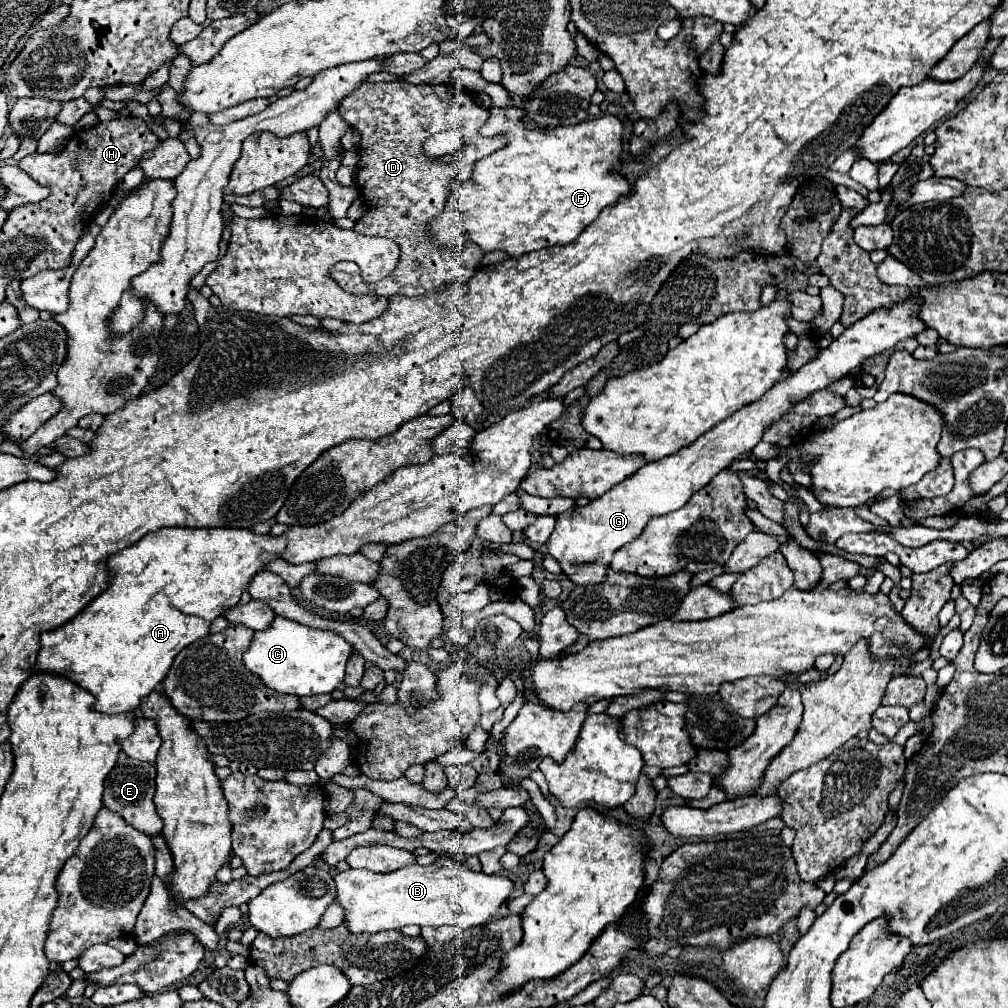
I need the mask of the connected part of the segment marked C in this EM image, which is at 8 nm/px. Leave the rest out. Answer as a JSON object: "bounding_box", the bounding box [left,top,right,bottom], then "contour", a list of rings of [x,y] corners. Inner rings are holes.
{"bounding_box":[242,616,354,696],"contour":[[[276,616],[266,630],[254,632],[242,660],[266,688],[278,690],[280,694],[314,696],[330,694],[340,682],[344,682],[344,668],[352,650],[354,648],[342,636],[330,630],[314,630],[294,620]]]}

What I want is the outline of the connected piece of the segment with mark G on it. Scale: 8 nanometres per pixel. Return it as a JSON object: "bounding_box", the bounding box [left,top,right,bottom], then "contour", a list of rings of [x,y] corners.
{"bounding_box":[546,296,926,586],"contour":[[[916,296],[912,300],[900,302],[900,306],[892,306],[890,310],[880,308],[868,314],[868,318],[862,318],[854,326],[846,328],[844,334],[836,338],[826,350],[820,350],[818,358],[802,366],[798,372],[788,374],[760,400],[744,406],[742,410],[732,414],[732,418],[726,418],[726,422],[714,426],[714,430],[698,438],[694,446],[678,450],[678,454],[662,458],[662,462],[648,462],[642,468],[638,468],[630,478],[616,484],[612,490],[592,500],[590,504],[574,506],[558,514],[556,528],[550,540],[546,542],[548,554],[558,560],[562,572],[576,586],[602,584],[606,580],[608,574],[606,570],[616,550],[638,538],[646,524],[650,522],[650,518],[664,516],[668,512],[682,508],[690,500],[690,496],[704,488],[720,470],[728,468],[742,454],[752,452],[752,448],[760,442],[766,426],[778,420],[794,402],[808,398],[812,392],[830,386],[848,372],[854,372],[858,366],[862,366],[864,360],[890,350],[900,340],[906,340],[922,332],[926,326],[918,318],[920,302],[922,300]]]}

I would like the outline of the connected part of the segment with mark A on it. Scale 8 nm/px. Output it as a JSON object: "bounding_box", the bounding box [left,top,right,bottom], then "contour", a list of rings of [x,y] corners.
{"bounding_box":[32,528,286,714],"contour":[[[162,528],[156,534],[148,534],[138,544],[128,546],[126,550],[116,552],[114,556],[110,556],[108,568],[110,568],[114,580],[112,580],[110,588],[102,596],[96,596],[78,616],[74,616],[62,628],[48,630],[48,632],[40,634],[40,650],[38,650],[38,658],[36,658],[36,664],[32,668],[32,674],[48,672],[48,674],[58,674],[58,676],[64,676],[64,678],[72,680],[74,684],[82,686],[84,690],[88,690],[96,698],[96,702],[94,702],[94,710],[96,712],[102,712],[102,714],[126,714],[126,712],[132,712],[132,710],[136,710],[140,706],[142,698],[146,698],[162,682],[162,678],[168,674],[168,670],[170,670],[170,666],[174,662],[174,656],[182,648],[192,644],[194,640],[204,638],[210,632],[210,622],[214,618],[222,616],[224,608],[234,606],[240,600],[244,588],[250,584],[252,576],[264,564],[276,560],[278,552],[282,552],[284,548],[286,548],[286,538],[282,538],[282,536],[270,536],[270,534],[260,536],[260,534],[254,534],[250,530],[240,530],[240,528]]]}

